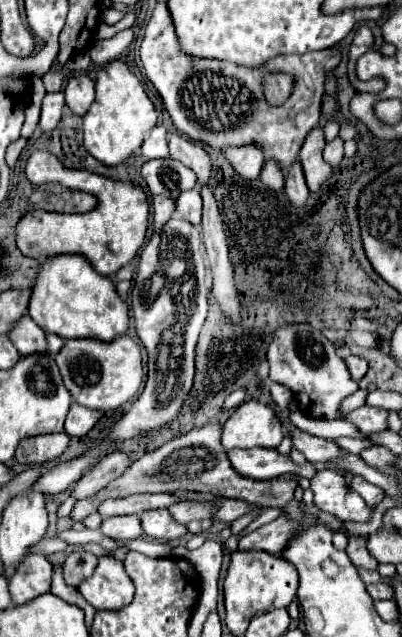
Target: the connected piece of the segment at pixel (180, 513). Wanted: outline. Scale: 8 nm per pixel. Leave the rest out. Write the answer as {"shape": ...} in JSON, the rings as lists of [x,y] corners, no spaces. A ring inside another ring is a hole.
{"shape":[[[173,503],[169,505],[169,513],[171,517],[181,523],[181,525],[187,525],[189,521],[193,519],[213,519],[213,513],[215,513],[215,505],[189,505],[189,503]]]}

